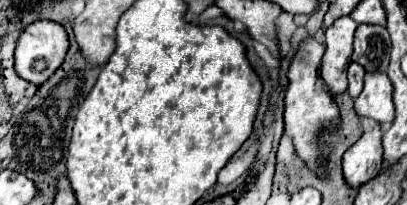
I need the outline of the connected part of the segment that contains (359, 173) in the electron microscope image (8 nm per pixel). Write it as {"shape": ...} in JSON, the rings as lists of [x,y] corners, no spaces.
{"shape":[[[381,128],[365,132],[343,156],[343,178],[349,188],[359,188],[373,180],[383,168],[381,162]]]}

